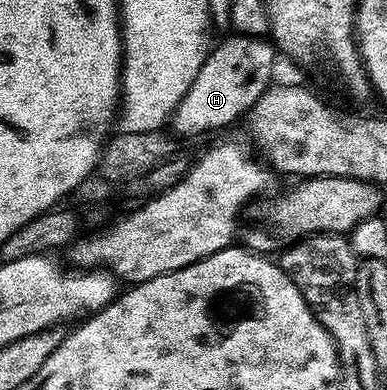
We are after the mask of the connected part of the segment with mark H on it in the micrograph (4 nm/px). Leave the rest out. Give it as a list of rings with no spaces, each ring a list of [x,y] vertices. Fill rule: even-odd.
[[[233,33],[230,36],[206,54],[205,64],[199,69],[191,89],[174,111],[171,128],[177,134],[189,137],[231,124],[240,116],[242,118],[270,86],[274,44],[256,35]]]

